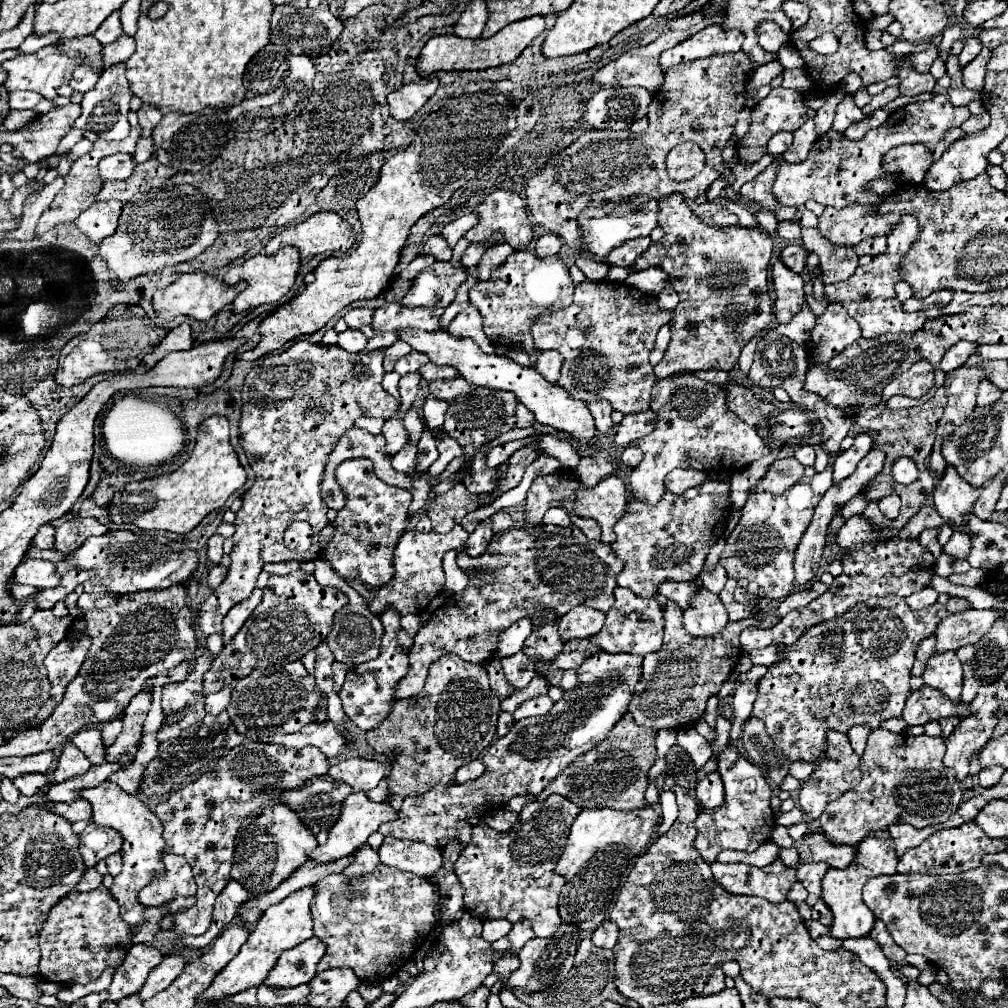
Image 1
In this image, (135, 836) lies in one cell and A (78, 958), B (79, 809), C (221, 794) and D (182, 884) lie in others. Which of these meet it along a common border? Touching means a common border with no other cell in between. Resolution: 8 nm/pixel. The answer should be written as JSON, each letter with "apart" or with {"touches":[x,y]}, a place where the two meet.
{"A":{"touches":[118,908]},"B":{"touches":[88,805]},"C":{"touches":[162,831]},"D":{"touches":[151,882]}}

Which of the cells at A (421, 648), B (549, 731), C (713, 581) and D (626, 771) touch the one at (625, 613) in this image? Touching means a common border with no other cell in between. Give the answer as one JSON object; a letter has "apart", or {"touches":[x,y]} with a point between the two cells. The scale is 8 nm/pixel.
{"A":{"touches":[612,600]},"B":{"touches":[621,653]},"C":"apart","D":"apart"}

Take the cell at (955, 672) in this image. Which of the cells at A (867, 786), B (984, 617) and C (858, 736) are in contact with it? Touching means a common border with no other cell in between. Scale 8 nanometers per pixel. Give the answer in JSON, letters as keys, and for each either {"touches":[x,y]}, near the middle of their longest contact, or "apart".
{"A":"apart","B":{"touches":[945,651]},"C":"apart"}

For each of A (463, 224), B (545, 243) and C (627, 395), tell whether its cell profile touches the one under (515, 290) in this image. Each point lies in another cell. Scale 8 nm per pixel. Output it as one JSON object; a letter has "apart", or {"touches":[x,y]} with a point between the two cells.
{"A":"apart","B":{"touches":[544,257]},"C":{"touches":[550,313]}}

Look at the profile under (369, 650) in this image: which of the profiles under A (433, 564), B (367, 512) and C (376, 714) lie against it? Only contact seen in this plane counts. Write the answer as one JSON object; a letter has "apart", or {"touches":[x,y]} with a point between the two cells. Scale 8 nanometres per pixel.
{"A":{"touches":[369,609]},"B":{"touches":[332,568]},"C":{"touches":[379,647]}}

